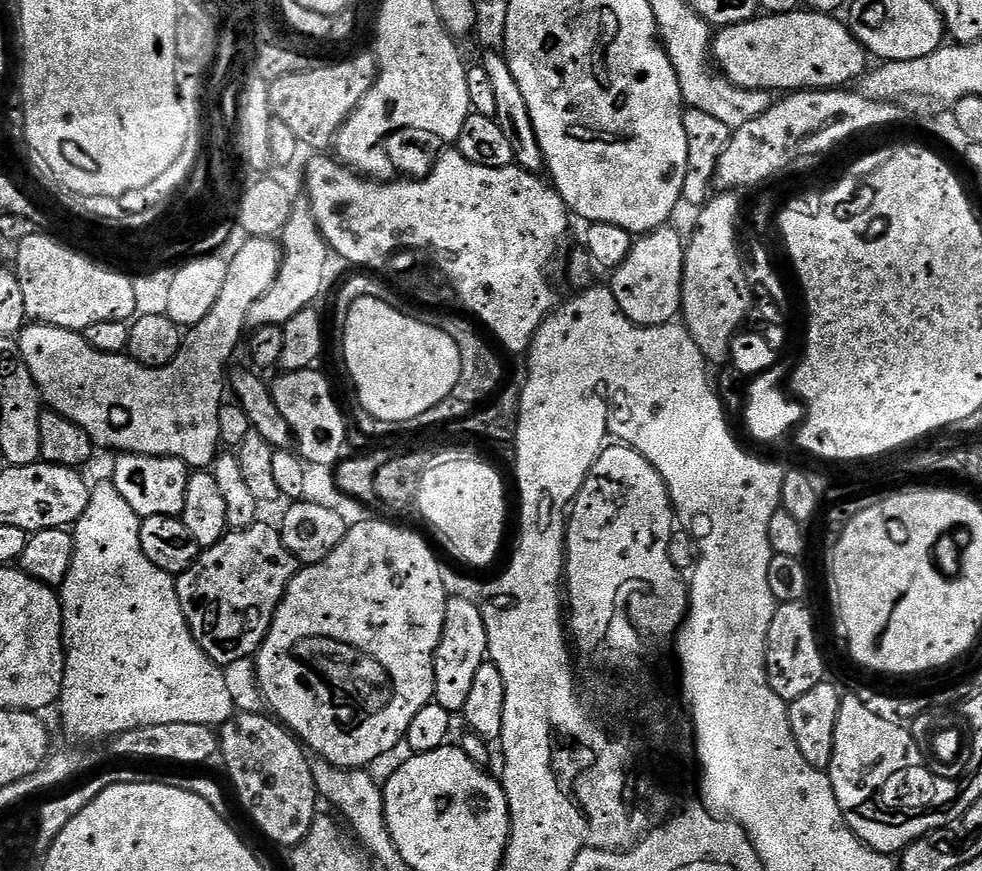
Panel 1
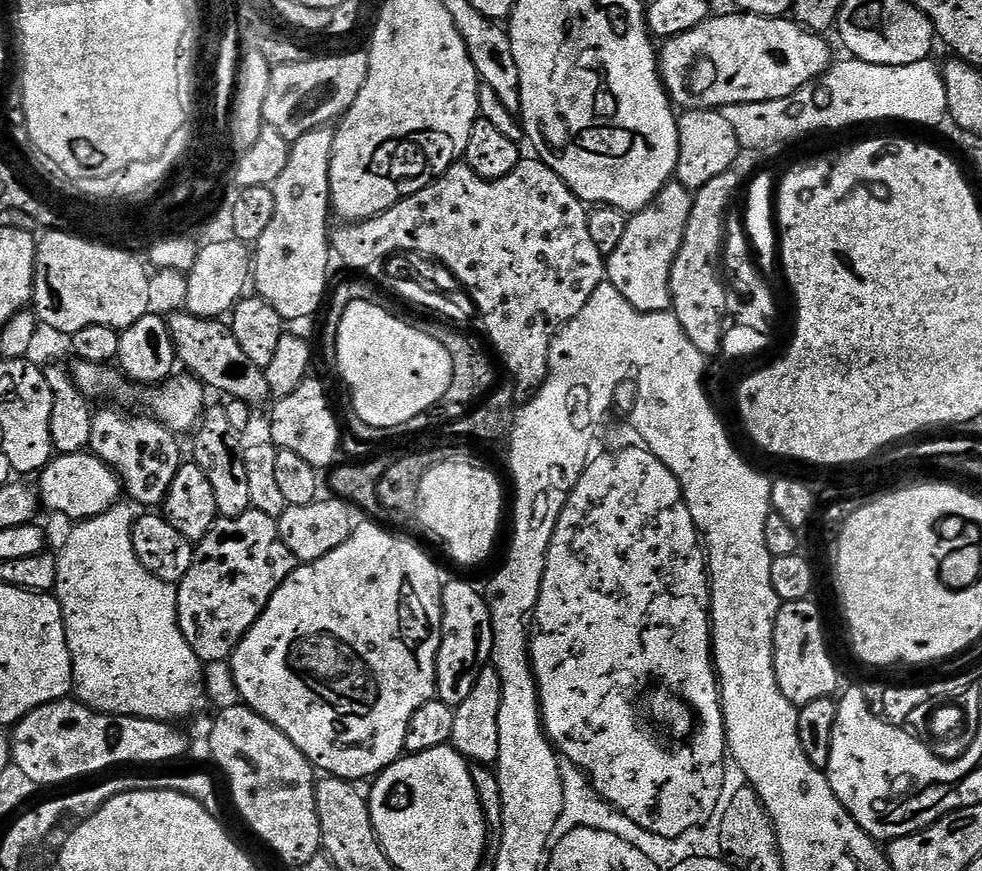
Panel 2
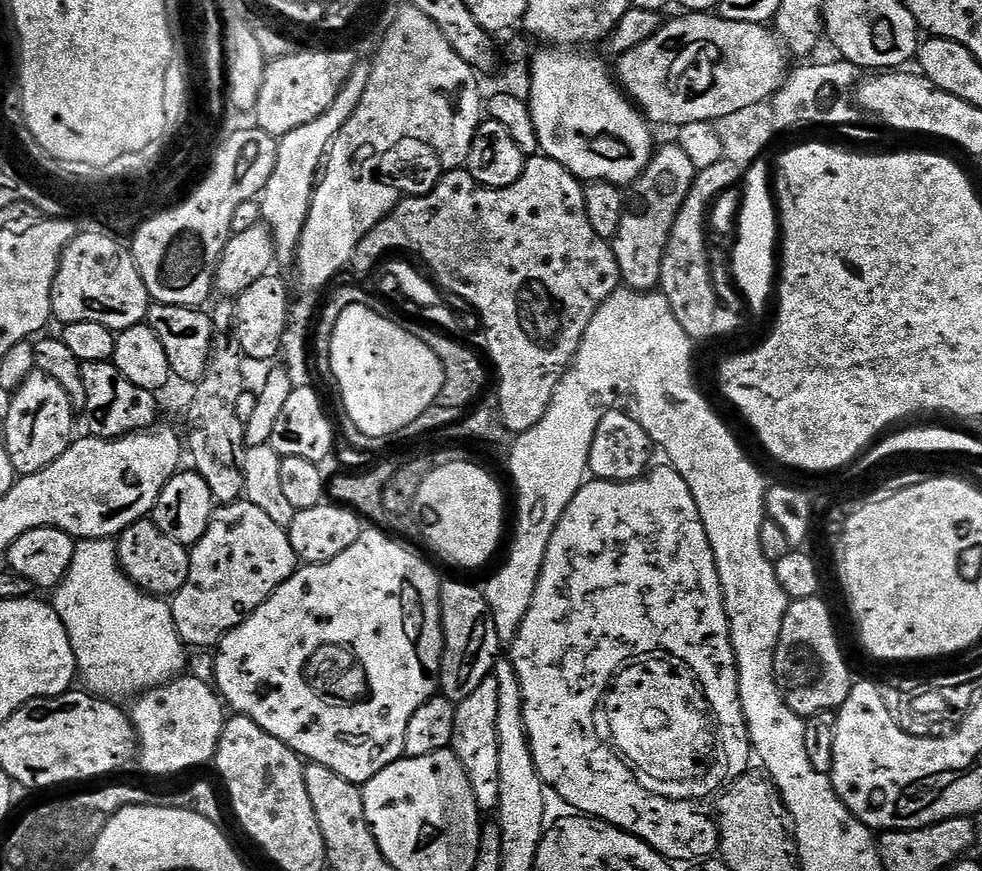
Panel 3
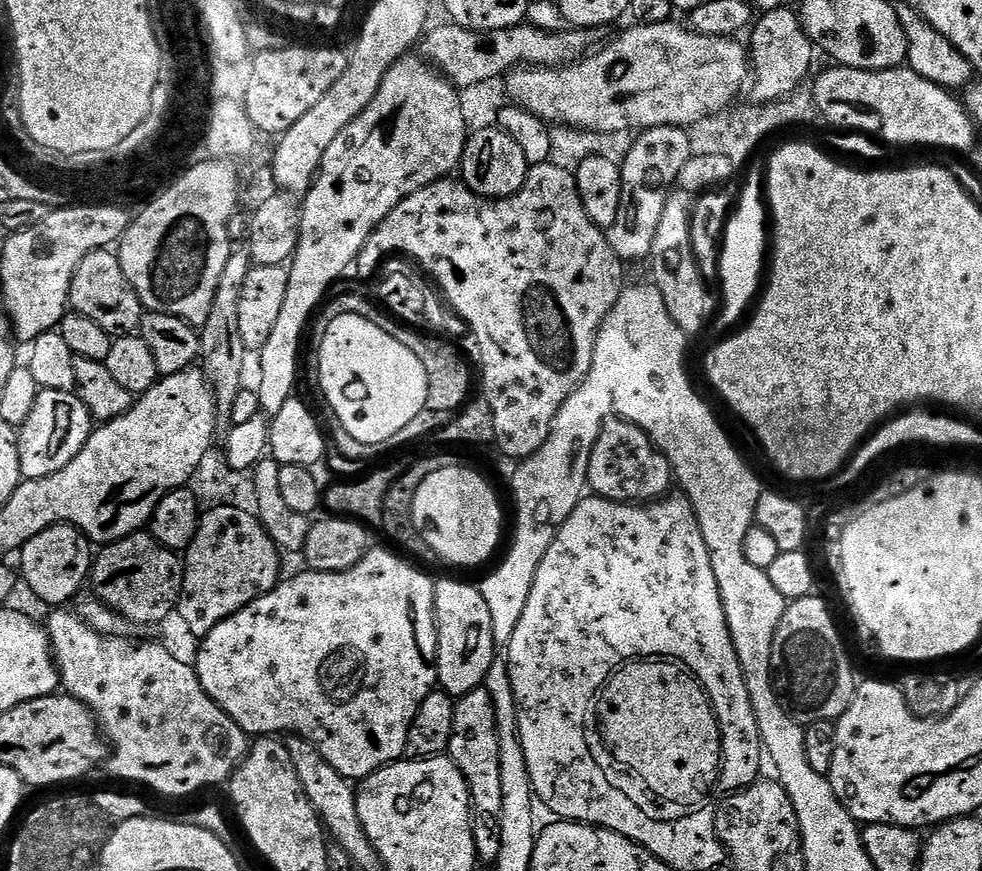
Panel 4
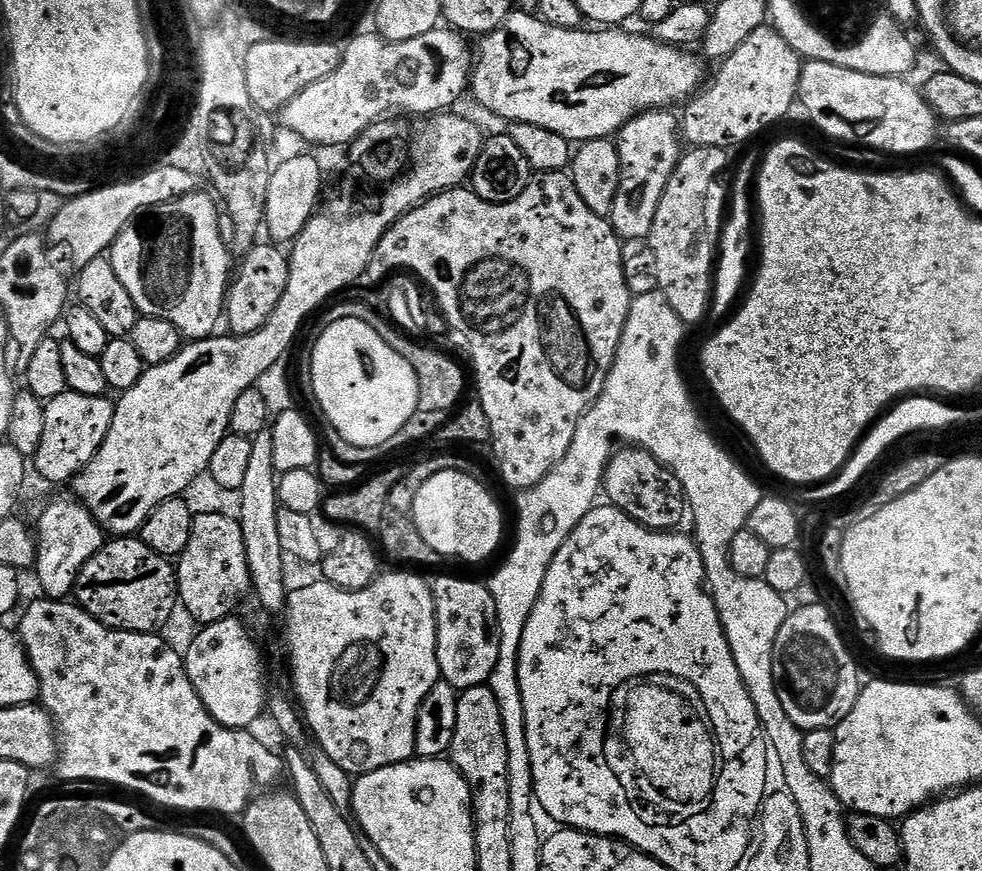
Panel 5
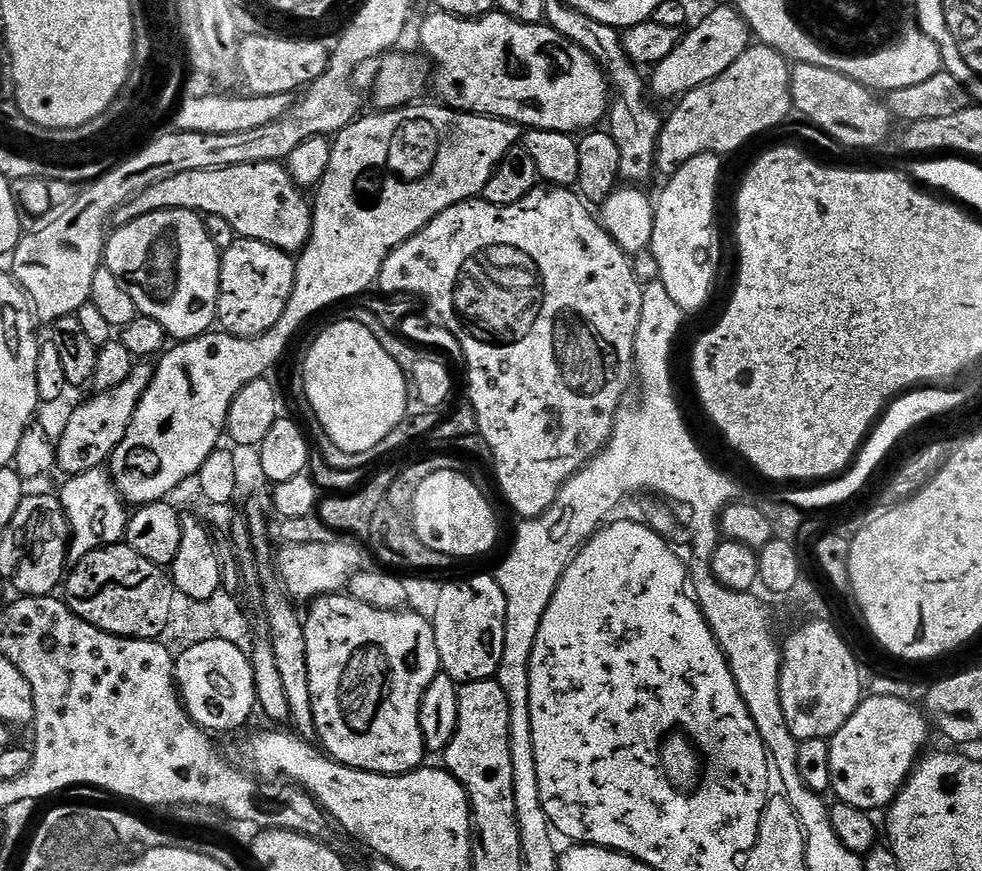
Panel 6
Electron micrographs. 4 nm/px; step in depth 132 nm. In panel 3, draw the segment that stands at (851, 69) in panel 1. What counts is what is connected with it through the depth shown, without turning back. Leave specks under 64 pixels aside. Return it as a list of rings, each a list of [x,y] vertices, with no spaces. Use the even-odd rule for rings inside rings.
[[[688,12],[677,20],[661,23],[654,38],[619,57],[614,72],[625,96],[644,113],[653,125],[716,122],[728,114],[745,110],[755,103],[771,101],[790,75],[789,53],[771,27],[750,22],[730,22],[718,14]]]

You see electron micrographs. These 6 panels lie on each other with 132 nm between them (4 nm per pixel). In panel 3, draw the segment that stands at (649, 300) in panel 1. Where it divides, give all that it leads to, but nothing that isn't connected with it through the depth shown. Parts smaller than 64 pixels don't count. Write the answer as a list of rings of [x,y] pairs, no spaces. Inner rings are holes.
[[[676,142],[665,148],[655,149],[651,162],[626,192],[622,226],[610,241],[612,253],[618,262],[620,279],[633,292],[651,292],[659,289],[662,274],[662,258],[670,242],[670,230],[682,210],[682,202],[690,194],[690,186],[696,180],[697,169],[686,152]]]

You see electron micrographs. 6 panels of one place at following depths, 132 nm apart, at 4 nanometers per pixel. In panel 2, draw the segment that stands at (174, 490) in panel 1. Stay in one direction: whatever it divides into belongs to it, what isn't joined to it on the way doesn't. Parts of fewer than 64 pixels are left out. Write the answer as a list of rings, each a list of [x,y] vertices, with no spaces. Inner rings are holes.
[[[104,408],[93,415],[94,430],[90,430],[90,451],[93,456],[115,470],[120,477],[123,491],[128,492],[140,504],[145,504],[145,509],[152,510],[155,506],[163,505],[168,497],[170,486],[174,482],[174,476],[178,474],[182,457],[180,457],[180,444],[177,433],[166,427],[160,420],[151,414],[145,416],[123,416],[116,408]]]

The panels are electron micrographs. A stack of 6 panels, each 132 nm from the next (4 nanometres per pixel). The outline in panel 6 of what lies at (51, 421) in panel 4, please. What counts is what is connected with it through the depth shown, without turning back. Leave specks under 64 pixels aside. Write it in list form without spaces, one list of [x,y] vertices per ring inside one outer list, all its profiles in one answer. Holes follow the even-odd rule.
[[[133,363],[130,378],[126,378],[126,382],[105,392],[92,394],[89,400],[82,401],[69,414],[68,421],[60,432],[60,440],[55,441],[56,468],[64,471],[65,477],[77,476],[86,470],[104,468],[111,461],[114,450],[118,450],[122,438],[126,438],[126,430],[130,430],[134,410],[138,410],[138,402],[142,402],[142,394],[150,386],[153,375],[154,368],[151,363]]]

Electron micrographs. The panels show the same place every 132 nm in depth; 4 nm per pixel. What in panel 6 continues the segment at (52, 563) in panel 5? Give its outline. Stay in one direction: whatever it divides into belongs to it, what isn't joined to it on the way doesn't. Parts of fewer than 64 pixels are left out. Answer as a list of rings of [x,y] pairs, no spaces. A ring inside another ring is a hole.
[[[95,468],[67,477],[63,482],[65,484],[58,489],[58,495],[68,519],[69,561],[81,560],[94,550],[121,543],[124,540],[124,531],[128,529],[130,512],[124,497],[113,484],[111,475],[104,468]]]

